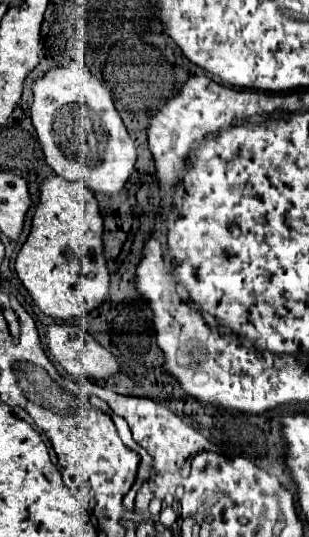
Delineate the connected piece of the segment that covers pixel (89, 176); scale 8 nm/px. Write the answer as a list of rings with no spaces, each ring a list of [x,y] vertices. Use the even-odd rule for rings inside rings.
[[[85,61],[59,63],[57,67],[49,69],[43,77],[39,77],[31,85],[31,91],[33,91],[31,119],[33,119],[33,127],[37,131],[39,143],[43,147],[47,165],[57,175],[69,181],[83,181],[95,193],[105,193],[105,195],[119,193],[135,167],[137,151],[113,105],[113,97],[109,89],[89,71]]]

